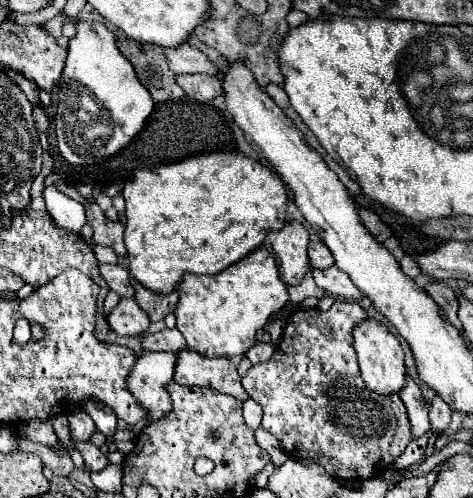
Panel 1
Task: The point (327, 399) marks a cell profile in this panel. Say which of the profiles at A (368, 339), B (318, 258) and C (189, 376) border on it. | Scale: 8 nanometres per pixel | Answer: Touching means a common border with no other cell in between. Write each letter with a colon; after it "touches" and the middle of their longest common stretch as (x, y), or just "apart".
A: touches (358, 364)
B: apart
C: touches (244, 389)

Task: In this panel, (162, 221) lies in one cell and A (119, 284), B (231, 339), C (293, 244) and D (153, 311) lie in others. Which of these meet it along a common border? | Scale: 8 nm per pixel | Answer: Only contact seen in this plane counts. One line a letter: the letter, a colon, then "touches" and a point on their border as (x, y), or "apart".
A: touches (128, 270)
B: touches (220, 271)
C: touches (274, 231)
D: touches (149, 288)

